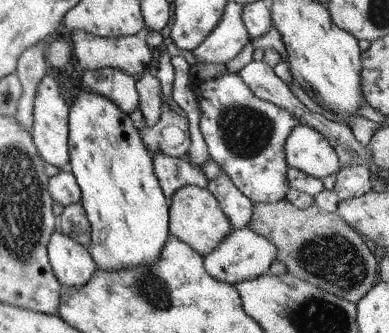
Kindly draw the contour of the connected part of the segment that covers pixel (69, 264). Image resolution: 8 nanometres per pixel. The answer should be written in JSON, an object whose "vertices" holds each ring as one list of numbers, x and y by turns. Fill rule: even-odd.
{"vertices":[[56,227,46,244,47,258,63,287,80,287,96,269,86,247,65,236]]}

